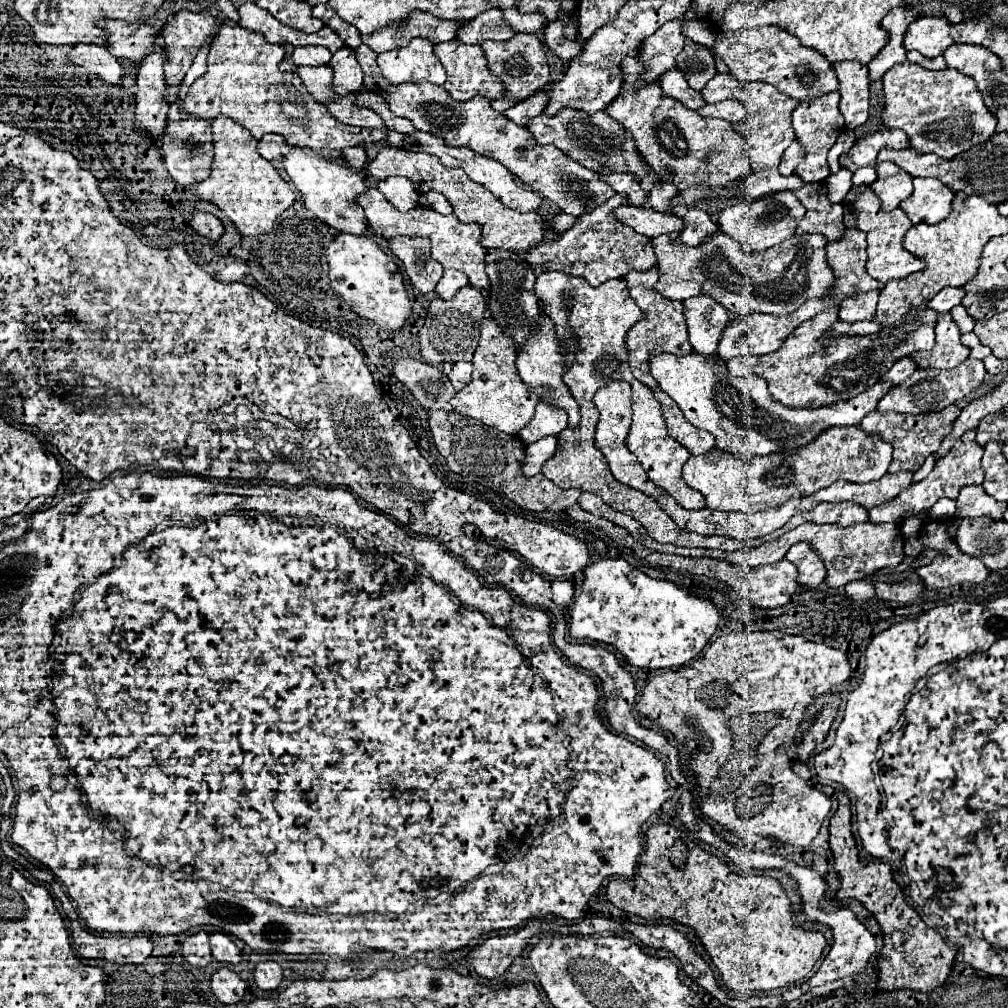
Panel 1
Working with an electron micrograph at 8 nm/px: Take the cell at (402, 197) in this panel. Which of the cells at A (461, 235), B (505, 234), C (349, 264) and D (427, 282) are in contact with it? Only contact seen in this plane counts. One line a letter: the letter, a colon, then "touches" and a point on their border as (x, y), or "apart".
A: touches (391, 203)
B: touches (401, 176)
C: apart
D: apart

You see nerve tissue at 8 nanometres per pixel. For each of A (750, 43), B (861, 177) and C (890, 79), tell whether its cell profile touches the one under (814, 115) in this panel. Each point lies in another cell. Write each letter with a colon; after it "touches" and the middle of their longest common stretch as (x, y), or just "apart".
A: touches (818, 96)
B: apart
C: apart

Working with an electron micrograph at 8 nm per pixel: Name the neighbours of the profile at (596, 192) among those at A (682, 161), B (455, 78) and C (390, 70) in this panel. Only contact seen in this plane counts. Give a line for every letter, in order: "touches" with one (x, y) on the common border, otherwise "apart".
A: apart
B: touches (467, 99)
C: touches (402, 83)

